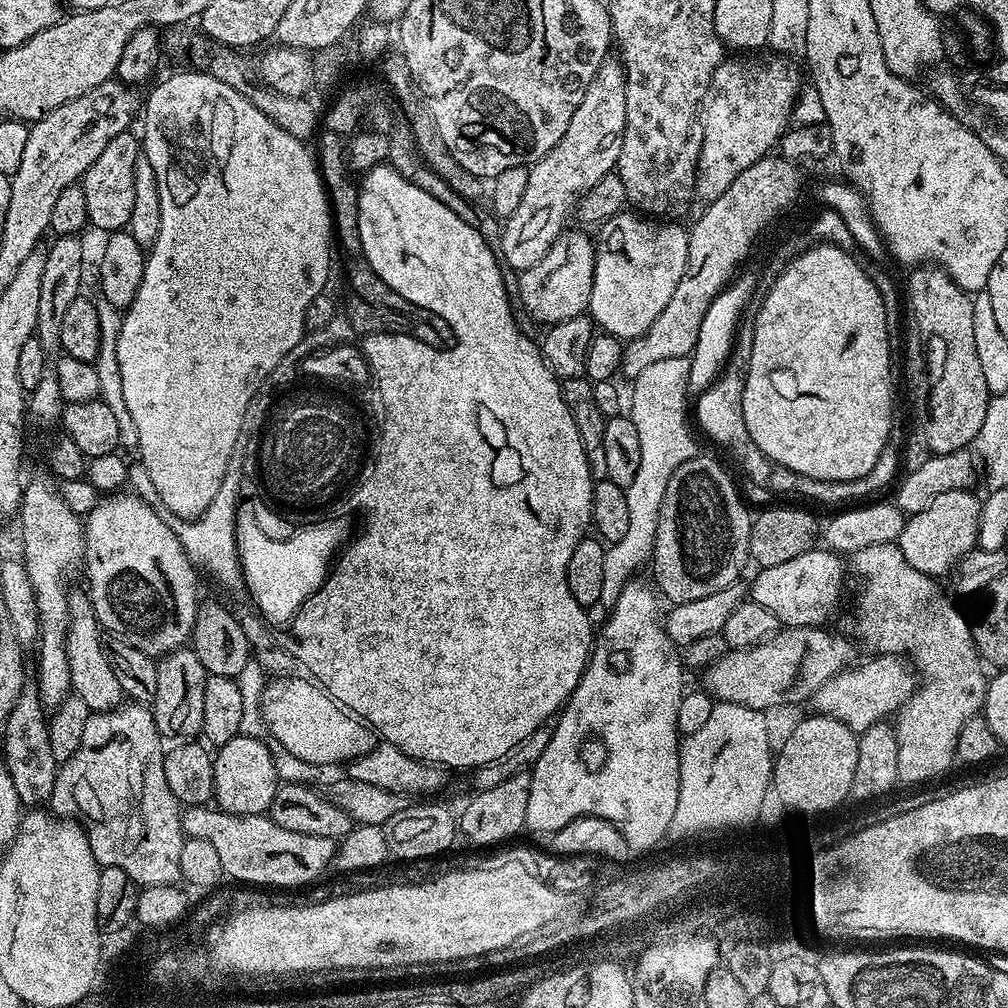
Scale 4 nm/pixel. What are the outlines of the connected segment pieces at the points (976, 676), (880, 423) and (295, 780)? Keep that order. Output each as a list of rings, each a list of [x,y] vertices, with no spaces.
[[[895,543],[866,546],[862,550],[851,553],[850,572],[851,575],[852,572],[856,575],[856,616],[860,619],[861,642],[864,643],[866,647],[873,648],[873,653],[876,654],[908,654],[904,652],[912,652],[913,657],[911,656],[911,659],[914,661],[915,671],[922,674],[922,686],[917,687],[915,694],[905,702],[904,707],[900,709],[894,720],[896,741],[898,742],[898,774],[900,775],[900,780],[908,784],[920,784],[923,780],[932,780],[935,776],[942,775],[951,764],[954,764],[956,760],[956,747],[958,746],[958,734],[962,730],[962,726],[966,726],[966,722],[969,718],[981,715],[984,699],[988,693],[989,677],[987,675],[984,676],[985,665],[982,663],[980,653],[976,651],[975,642],[972,641],[972,629],[969,621],[966,619],[965,613],[963,616],[946,597],[940,594],[940,588],[936,585],[939,583],[937,583],[933,577],[922,574],[922,570],[914,570],[914,566],[910,566],[910,562],[906,562],[906,558],[902,558],[902,550]]]
[[[823,242],[817,243],[815,246],[809,246],[801,253],[800,256],[795,256],[785,266],[785,270],[776,281],[771,284],[768,292],[765,294],[762,302],[761,312],[757,314],[757,326],[754,329],[754,350],[751,351],[750,370],[746,374],[746,386],[742,390],[742,414],[746,418],[746,430],[750,430],[750,438],[754,438],[754,442],[758,442],[758,450],[762,450],[762,454],[766,454],[775,464],[786,466],[790,470],[794,470],[803,476],[810,478],[818,478],[819,480],[853,480],[854,478],[862,478],[866,474],[870,474],[870,470],[874,470],[874,462],[878,462],[878,454],[882,454],[882,450],[892,437],[892,348],[893,341],[888,338],[888,327],[886,326],[886,306],[882,294],[878,290],[878,286],[874,286],[874,282],[868,277],[865,265],[859,264],[852,257],[851,251],[835,248],[832,244]]]
[[[249,658],[241,673],[235,677],[235,682],[239,686],[242,697],[242,719],[239,722],[239,732],[241,736],[263,739],[265,737],[265,724],[268,727],[269,734],[289,752],[275,755],[277,779],[281,783],[287,784],[312,784],[316,782],[314,780],[318,776],[318,768],[314,764],[342,763],[341,765],[343,765],[345,762],[351,762],[357,756],[370,751],[378,743],[378,737],[369,725],[332,699],[319,684],[305,678],[303,675],[300,675],[301,677],[296,675],[277,675],[275,678],[269,679],[272,681],[266,685],[266,679],[268,678],[261,664],[255,658]]]

